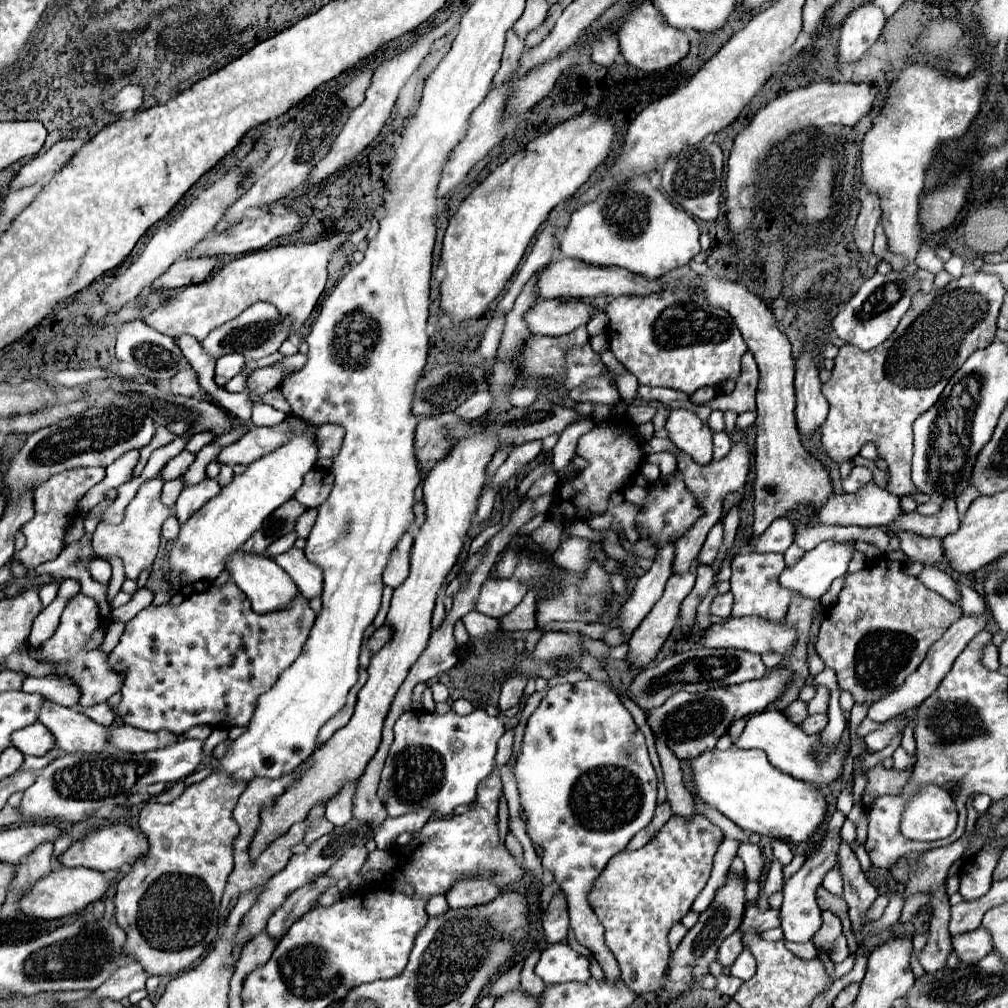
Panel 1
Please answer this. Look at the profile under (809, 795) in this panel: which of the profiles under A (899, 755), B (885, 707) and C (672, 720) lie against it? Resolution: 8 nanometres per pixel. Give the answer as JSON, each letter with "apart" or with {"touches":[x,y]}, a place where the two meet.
{"A":"apart","B":"apart","C":{"touches":[701,753]}}

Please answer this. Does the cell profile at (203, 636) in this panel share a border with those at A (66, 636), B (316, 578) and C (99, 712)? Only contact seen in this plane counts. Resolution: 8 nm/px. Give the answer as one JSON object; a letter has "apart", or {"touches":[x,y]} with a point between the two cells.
{"A":{"touches":[117,670]},"B":{"touches":[304,596]},"C":{"touches":[116,713]}}

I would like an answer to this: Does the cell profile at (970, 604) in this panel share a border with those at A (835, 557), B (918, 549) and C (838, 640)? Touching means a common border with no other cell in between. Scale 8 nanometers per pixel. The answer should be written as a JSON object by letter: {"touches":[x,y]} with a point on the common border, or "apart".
{"A":"apart","B":"apart","C":{"touches":[959,606]}}

